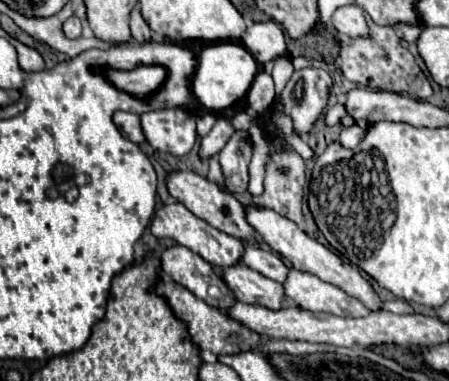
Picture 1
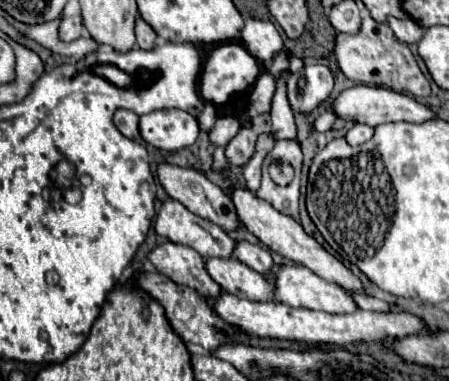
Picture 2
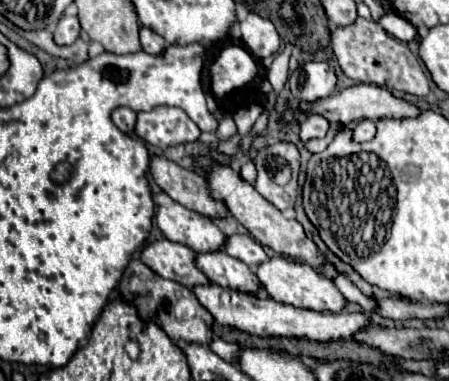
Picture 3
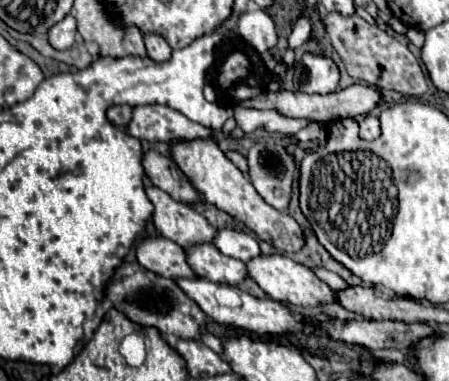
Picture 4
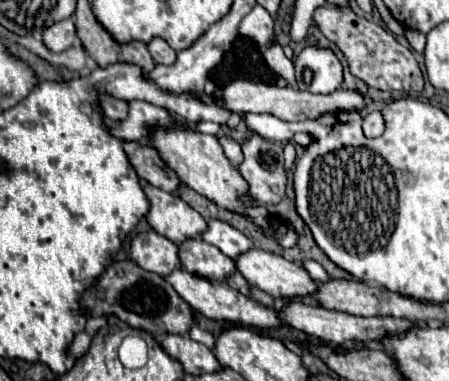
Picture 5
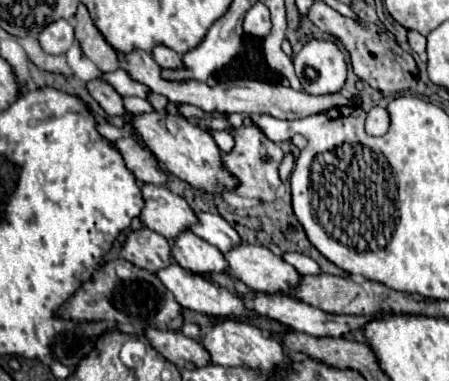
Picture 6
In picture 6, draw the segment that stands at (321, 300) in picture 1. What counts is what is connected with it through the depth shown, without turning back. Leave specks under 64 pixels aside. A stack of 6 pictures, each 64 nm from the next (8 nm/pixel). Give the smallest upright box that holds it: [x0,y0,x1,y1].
[226,244,302,294]

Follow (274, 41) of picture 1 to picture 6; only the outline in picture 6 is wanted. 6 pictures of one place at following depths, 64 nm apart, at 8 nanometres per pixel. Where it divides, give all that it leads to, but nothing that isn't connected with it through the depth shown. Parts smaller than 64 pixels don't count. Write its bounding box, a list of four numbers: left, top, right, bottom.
[242,2,270,38]

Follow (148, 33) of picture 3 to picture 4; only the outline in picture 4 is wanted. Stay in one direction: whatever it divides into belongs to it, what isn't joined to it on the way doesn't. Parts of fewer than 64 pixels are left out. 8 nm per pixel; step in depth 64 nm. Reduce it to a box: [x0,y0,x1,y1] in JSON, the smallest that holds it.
[144,34,172,62]

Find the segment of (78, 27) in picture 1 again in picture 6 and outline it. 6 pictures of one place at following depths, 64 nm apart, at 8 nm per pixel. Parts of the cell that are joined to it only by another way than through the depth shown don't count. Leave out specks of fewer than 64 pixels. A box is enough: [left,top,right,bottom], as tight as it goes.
[38,20,74,54]

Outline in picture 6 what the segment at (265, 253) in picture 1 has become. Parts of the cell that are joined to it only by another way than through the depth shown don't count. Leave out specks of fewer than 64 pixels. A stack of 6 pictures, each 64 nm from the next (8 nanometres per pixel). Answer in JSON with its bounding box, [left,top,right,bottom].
[192,212,242,254]

